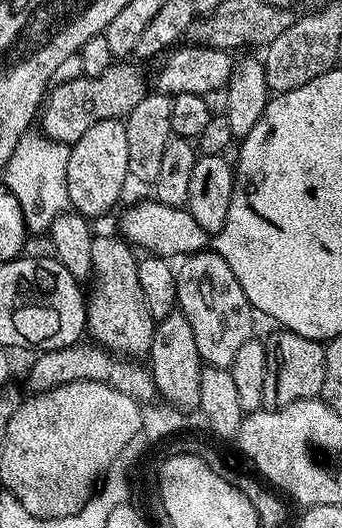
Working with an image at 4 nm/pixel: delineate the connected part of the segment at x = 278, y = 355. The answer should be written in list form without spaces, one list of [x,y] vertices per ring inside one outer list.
[[[274,330],[270,337],[265,337],[266,353],[268,354],[268,374],[264,376],[264,405],[273,410],[283,408],[292,402],[312,400],[321,397],[324,386],[324,374],[326,373],[326,350],[321,340],[304,338],[295,332]]]

